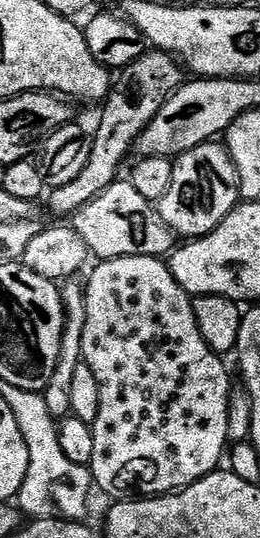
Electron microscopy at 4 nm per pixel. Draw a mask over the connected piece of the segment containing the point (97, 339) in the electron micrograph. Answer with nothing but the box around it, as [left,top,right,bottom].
[81,256,230,500]

